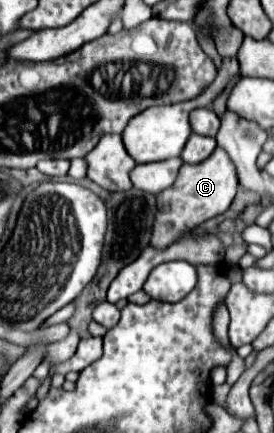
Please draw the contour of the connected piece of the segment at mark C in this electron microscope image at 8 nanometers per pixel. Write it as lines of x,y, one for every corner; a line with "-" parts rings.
216,147
214,153
196,165
182,165
178,173
178,181
170,189
164,189
158,195
158,217
154,223
152,233
152,247
166,249
174,241
178,241
184,233
190,233
198,223
204,223
216,215
222,215
238,189
238,175
234,171
234,163
230,163
230,157
224,149

